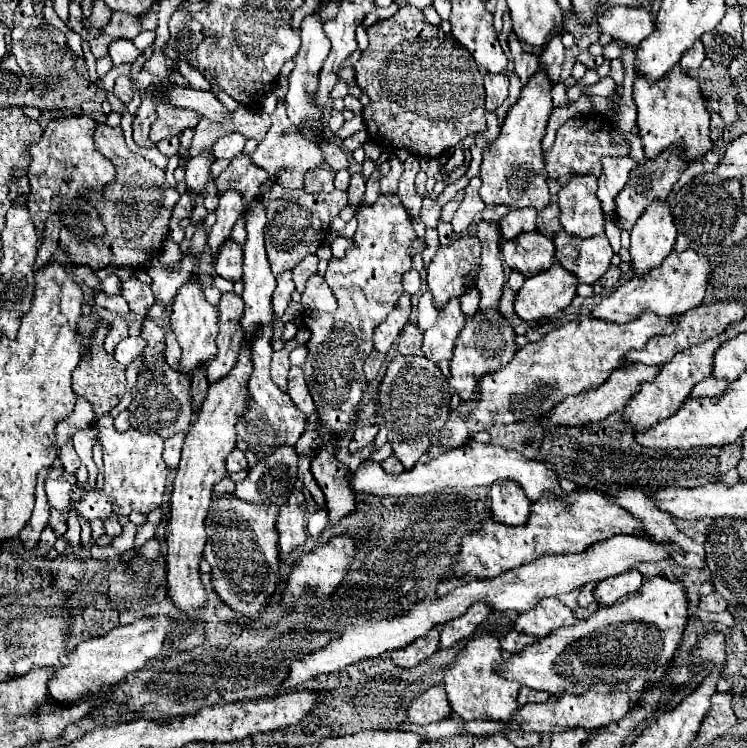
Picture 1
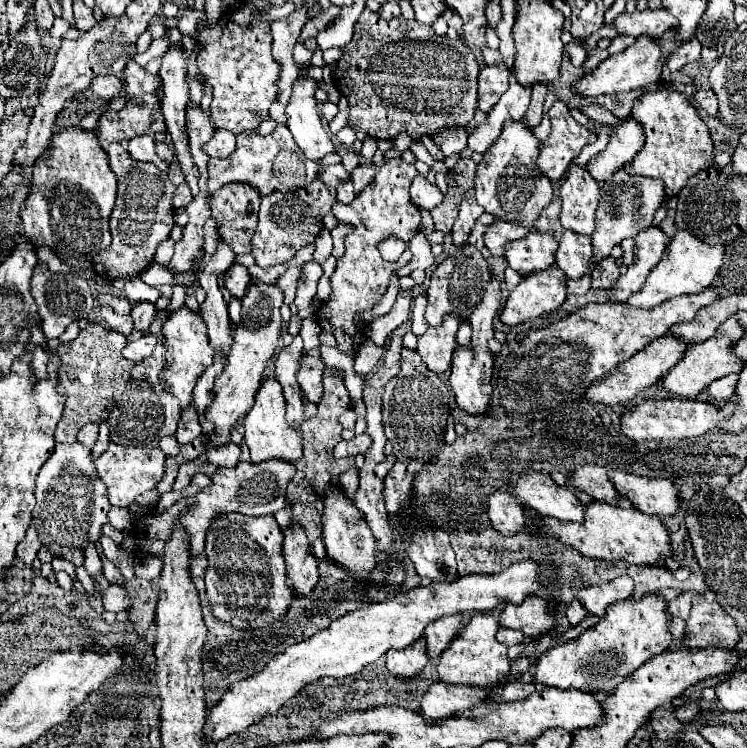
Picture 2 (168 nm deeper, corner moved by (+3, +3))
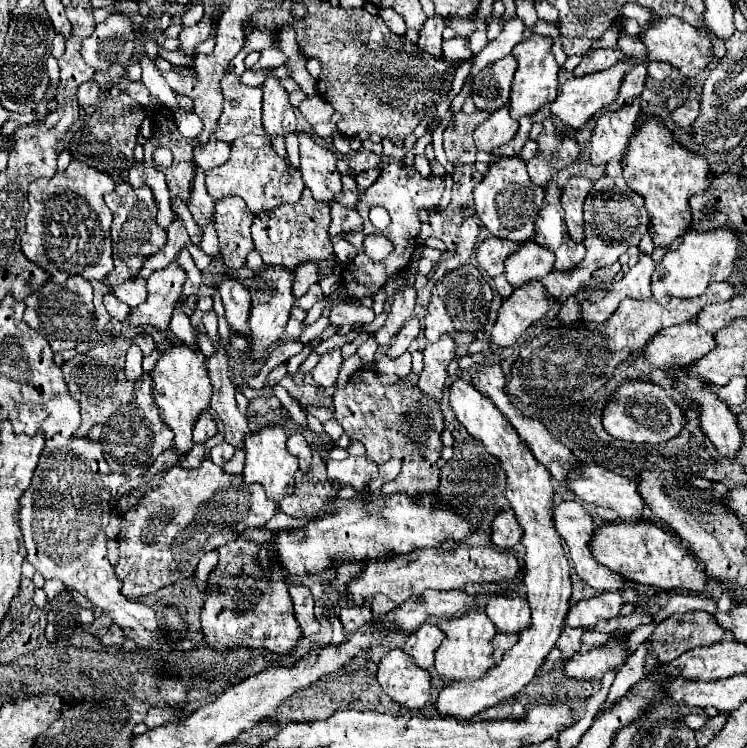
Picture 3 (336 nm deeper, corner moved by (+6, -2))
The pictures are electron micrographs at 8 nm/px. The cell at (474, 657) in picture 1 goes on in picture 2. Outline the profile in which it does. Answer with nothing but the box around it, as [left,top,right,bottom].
[439,613,509,693]

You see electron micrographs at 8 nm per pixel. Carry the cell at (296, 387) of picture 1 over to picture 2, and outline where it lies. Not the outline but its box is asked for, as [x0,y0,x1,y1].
[297,355,325,403]

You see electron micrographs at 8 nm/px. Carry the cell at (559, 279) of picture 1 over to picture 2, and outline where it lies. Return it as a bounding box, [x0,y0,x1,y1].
[501,265,567,325]

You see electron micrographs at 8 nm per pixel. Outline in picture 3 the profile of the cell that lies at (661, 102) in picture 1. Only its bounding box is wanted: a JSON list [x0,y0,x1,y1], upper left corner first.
[622,116,710,246]

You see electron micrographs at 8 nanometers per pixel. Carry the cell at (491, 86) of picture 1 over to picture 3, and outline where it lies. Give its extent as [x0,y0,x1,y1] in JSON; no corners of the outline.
[472,56,516,112]

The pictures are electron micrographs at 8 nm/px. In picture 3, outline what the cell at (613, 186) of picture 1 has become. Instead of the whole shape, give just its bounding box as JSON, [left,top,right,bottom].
[590,98,640,166]

